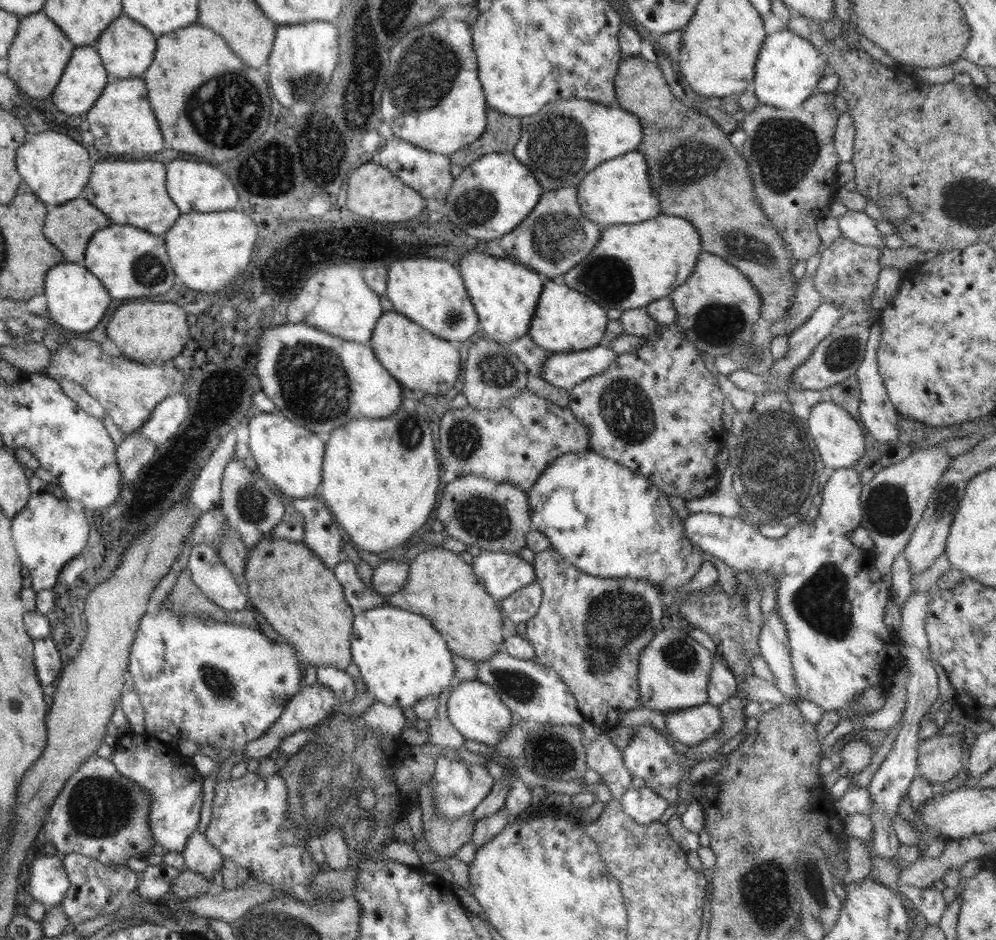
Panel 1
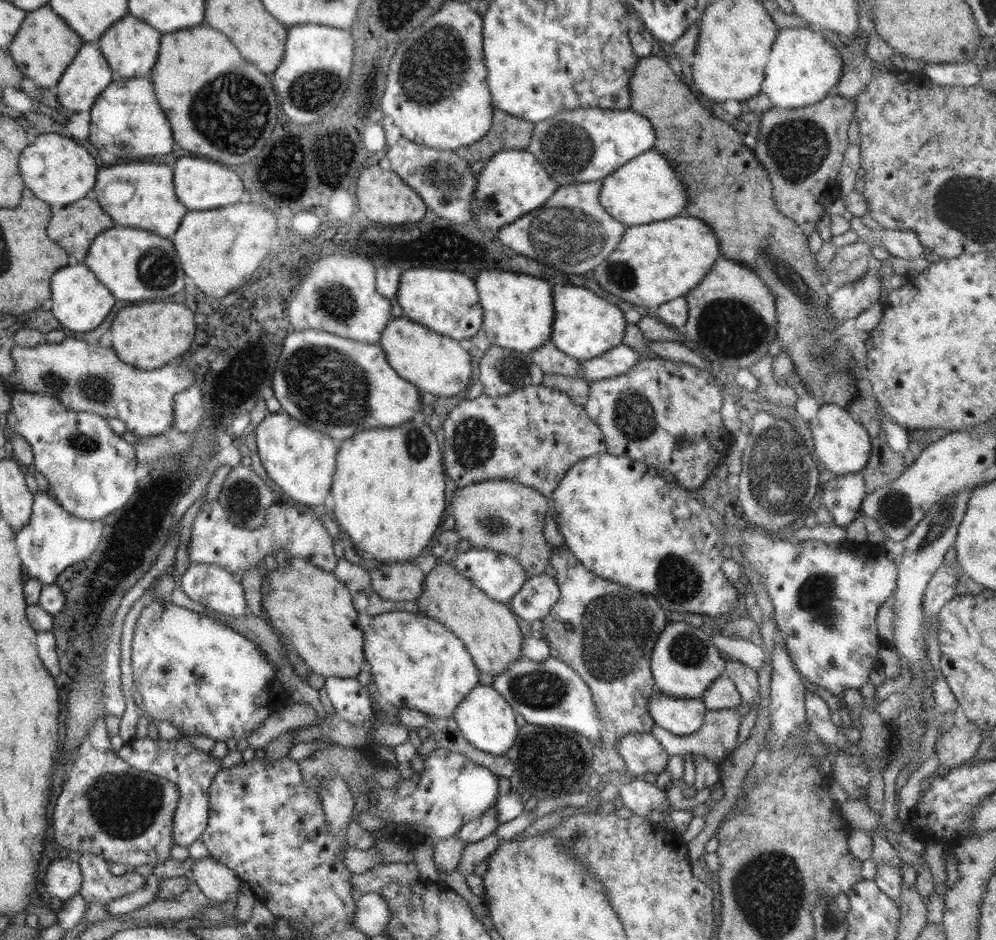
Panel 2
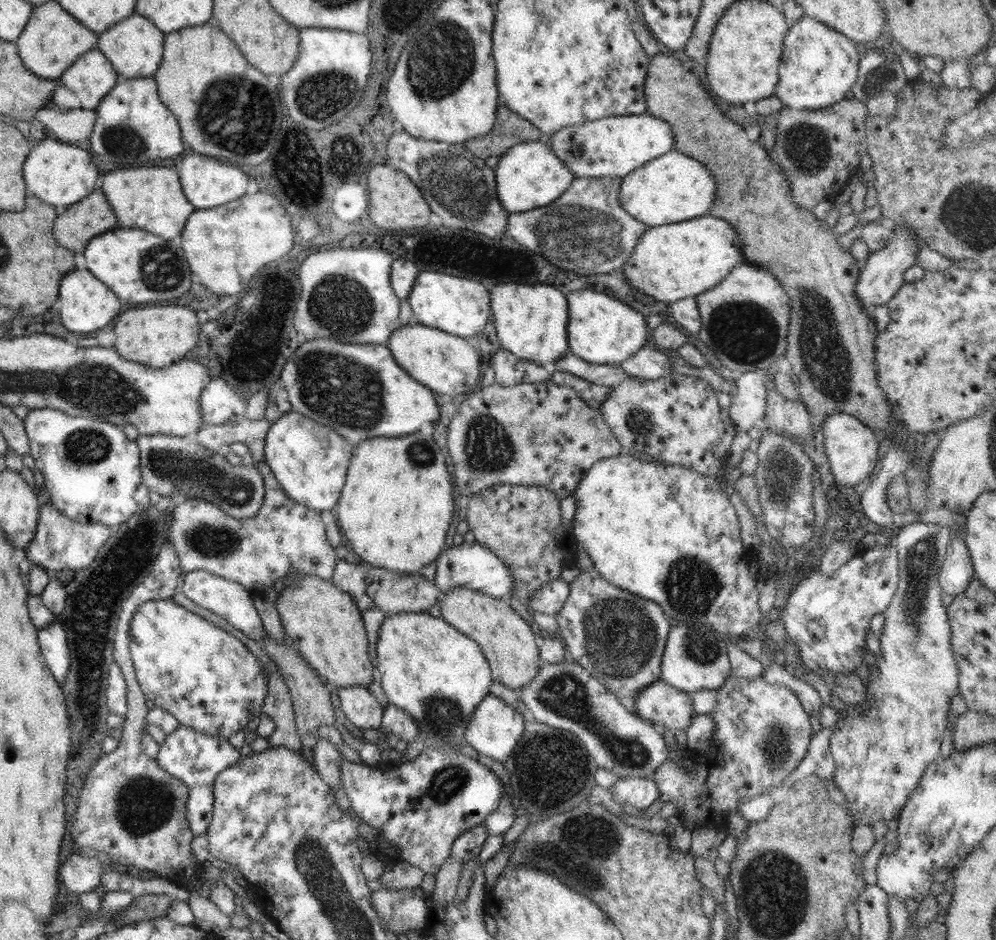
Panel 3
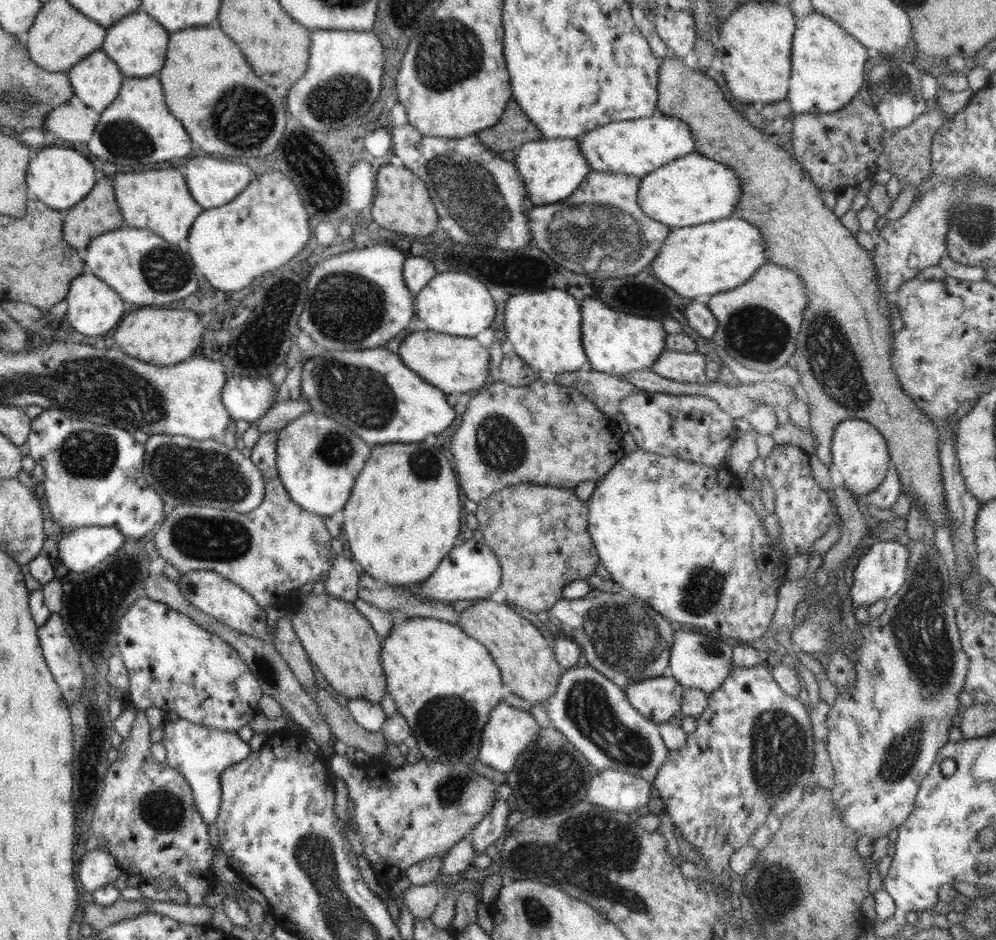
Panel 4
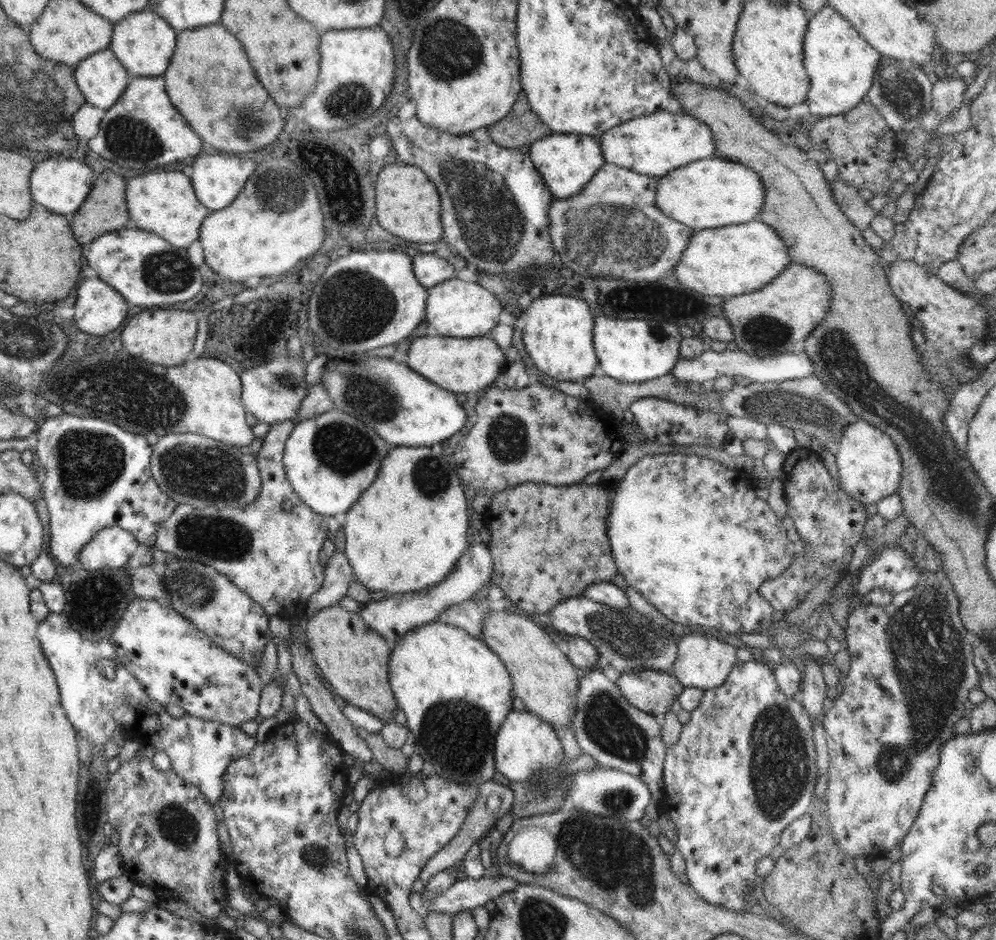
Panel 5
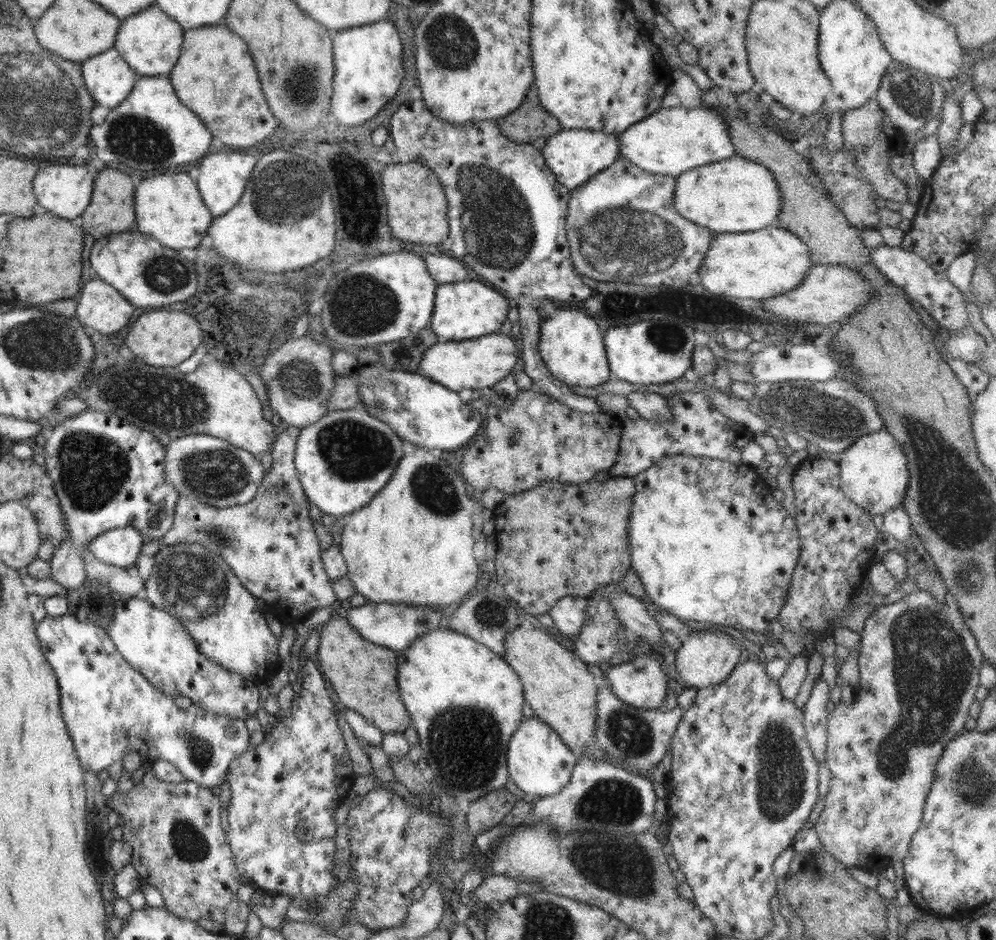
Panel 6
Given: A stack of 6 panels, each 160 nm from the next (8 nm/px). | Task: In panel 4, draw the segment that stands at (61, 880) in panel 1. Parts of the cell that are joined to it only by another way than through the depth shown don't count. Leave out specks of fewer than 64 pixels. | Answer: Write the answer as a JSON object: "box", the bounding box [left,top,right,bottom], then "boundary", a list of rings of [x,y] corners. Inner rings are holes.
{"box":[75,846,125,895],"boundary":[[[94,846],[92,852],[85,854],[75,870],[78,884],[83,886],[89,895],[93,890],[113,883],[125,873],[118,861],[101,846]]]}

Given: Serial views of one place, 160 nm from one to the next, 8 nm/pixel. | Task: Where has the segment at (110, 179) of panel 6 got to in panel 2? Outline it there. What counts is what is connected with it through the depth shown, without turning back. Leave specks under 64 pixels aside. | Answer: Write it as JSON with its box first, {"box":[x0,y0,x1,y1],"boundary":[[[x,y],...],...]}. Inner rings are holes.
{"box":[47,197,114,262],"boundary":[[[84,197],[55,210],[47,226],[47,235],[76,262],[84,262],[97,234],[114,226],[112,218],[92,198]]]}

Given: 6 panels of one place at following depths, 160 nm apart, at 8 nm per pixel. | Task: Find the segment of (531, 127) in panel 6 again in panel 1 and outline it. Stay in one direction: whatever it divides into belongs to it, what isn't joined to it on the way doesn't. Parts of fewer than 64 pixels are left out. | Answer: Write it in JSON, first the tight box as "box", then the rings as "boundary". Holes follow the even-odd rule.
{"box":[447,106,522,167],"boundary":[[[488,106],[486,108],[487,125],[480,138],[468,146],[447,155],[451,164],[467,167],[473,163],[482,154],[488,153],[513,153],[512,148],[516,147],[520,136],[522,136],[522,127],[519,118],[508,116],[503,112],[495,110]]]}

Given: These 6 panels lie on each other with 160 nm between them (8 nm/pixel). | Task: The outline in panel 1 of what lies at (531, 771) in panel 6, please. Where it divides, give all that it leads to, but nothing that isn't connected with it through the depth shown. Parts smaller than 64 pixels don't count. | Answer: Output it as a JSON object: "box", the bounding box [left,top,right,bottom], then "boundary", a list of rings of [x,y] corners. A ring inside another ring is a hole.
{"box":[447,679,513,746],"boundary":[[[478,679],[458,681],[448,698],[447,713],[450,722],[465,739],[484,742],[490,746],[504,740],[506,734],[510,732],[513,719],[513,712],[500,700],[498,694]]]}

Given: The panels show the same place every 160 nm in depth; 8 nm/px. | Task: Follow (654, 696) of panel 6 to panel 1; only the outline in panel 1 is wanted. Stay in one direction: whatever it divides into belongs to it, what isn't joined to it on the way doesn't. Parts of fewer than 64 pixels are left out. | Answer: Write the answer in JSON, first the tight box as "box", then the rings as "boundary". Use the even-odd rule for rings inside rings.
{"box":[666,705,723,745],"boundary":[[[702,705],[668,712],[666,726],[669,733],[685,745],[702,744],[723,730],[723,718],[716,705]]]}

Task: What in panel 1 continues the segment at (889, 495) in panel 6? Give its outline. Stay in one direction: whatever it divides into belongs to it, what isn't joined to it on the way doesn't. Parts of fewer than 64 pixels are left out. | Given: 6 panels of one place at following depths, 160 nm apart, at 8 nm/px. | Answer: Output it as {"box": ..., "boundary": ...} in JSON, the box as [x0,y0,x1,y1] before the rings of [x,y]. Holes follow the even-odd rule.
{"box":[805,402,865,470],"boundary":[[[817,402],[811,406],[809,419],[806,420],[805,430],[810,432],[814,444],[820,452],[822,462],[829,470],[852,467],[864,454],[865,438],[862,423],[844,410],[841,406],[832,402]]]}

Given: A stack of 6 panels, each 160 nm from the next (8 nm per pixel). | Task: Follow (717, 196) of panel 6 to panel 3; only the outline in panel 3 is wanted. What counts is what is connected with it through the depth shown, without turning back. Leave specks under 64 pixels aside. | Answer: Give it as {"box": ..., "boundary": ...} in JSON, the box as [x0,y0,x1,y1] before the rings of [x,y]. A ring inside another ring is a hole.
{"box":[619,150,717,227],"boundary":[[[674,150],[623,176],[619,201],[634,219],[657,227],[710,215],[716,193],[717,184],[708,169],[698,160]]]}

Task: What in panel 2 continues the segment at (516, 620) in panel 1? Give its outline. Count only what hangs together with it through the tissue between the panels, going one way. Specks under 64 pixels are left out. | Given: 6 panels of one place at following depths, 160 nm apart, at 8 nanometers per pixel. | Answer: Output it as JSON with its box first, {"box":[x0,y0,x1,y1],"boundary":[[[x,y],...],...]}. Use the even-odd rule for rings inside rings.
{"box":[509,573,560,623],"boundary":[[[542,573],[526,580],[520,591],[510,600],[509,606],[516,618],[522,618],[530,623],[544,620],[558,599],[560,589],[556,579]]]}

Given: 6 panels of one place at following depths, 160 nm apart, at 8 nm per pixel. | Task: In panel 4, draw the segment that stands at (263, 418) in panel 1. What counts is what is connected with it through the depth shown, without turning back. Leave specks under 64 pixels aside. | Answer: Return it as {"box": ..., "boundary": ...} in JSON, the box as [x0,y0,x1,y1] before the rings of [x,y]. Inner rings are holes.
{"box":[276,411,372,517],"boundary":[[[313,411],[301,414],[281,428],[276,446],[277,471],[290,498],[308,512],[324,517],[344,508],[372,448],[353,430]]]}

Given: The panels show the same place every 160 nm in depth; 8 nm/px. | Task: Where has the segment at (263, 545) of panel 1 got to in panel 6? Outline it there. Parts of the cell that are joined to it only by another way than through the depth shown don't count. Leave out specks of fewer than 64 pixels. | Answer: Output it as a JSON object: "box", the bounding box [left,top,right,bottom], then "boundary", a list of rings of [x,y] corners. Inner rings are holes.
{"box":[318,617,412,733],"boundary":[[[332,617],[320,628],[318,662],[323,676],[332,684],[341,706],[355,710],[383,733],[402,733],[412,726],[410,713],[400,697],[397,681],[398,652],[372,644],[350,628],[346,617]]]}

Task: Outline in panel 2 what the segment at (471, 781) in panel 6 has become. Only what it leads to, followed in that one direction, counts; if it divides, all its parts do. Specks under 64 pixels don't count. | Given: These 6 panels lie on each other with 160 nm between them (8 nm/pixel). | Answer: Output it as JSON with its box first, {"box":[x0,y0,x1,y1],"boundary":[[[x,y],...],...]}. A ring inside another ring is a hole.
{"box":[363,612,480,720],"boundary":[[[386,612],[374,616],[370,626],[364,627],[363,655],[370,664],[372,678],[381,699],[398,709],[411,708],[431,716],[432,720],[453,718],[455,708],[480,684],[480,670],[475,667],[466,645],[448,628],[421,613]]]}

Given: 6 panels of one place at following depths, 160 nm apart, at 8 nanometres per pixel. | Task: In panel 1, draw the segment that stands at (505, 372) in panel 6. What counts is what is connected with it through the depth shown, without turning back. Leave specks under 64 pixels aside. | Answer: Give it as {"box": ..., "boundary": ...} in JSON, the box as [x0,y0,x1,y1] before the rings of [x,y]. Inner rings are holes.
{"box":[368,310,462,396],"boundary":[[[394,310],[384,311],[380,315],[368,344],[391,376],[413,391],[422,390],[427,394],[442,396],[462,376],[457,344],[439,338]]]}

